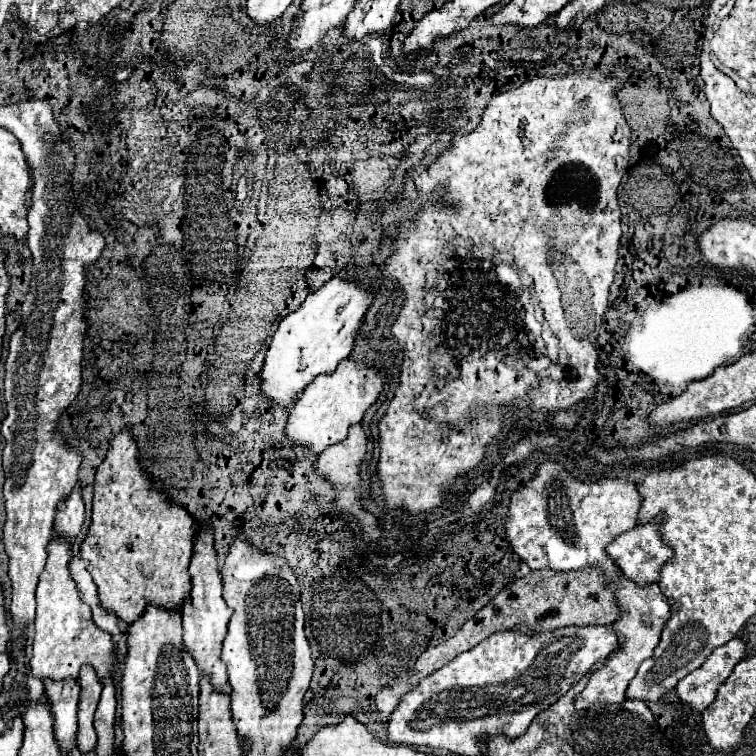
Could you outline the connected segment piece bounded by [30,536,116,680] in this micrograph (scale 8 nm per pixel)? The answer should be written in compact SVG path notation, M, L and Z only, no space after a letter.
M62 536L50 540L46 566L40 574L38 588L36 588L36 632L32 644L32 674L36 678L52 678L52 680L66 680L78 678L82 664L92 664L98 672L98 678L114 672L114 646L110 634L102 632L94 626L90 606L82 602L76 582L70 576L68 562L70 562L70 546Z

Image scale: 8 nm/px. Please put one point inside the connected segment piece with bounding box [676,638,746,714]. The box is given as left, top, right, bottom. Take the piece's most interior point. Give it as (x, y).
(698, 690)

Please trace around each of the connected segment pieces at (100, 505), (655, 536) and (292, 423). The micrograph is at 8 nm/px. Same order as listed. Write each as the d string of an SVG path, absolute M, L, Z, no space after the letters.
M122 428L112 440L104 462L98 466L94 482L94 504L92 504L92 524L80 546L82 558L86 560L86 570L92 574L100 602L106 610L112 610L118 618L132 624L138 620L146 604L180 608L190 594L190 574L188 564L194 548L196 522L190 512L168 500L166 490L152 484L146 470L140 466L138 446L130 428Z
M650 520L648 524L640 524L624 534L620 534L618 538L614 538L608 546L606 546L606 554L610 560L614 560L614 564L624 572L626 578L634 580L634 584L656 584L660 580L660 568L674 558L674 550L662 542L662 534L660 534L660 520Z
M346 358L338 364L332 374L318 376L302 394L302 398L292 406L286 426L286 436L294 444L306 446L312 454L320 454L332 444L338 444L346 438L350 424L360 422L366 410L378 400L384 388L386 376L368 364L358 364L352 358Z

